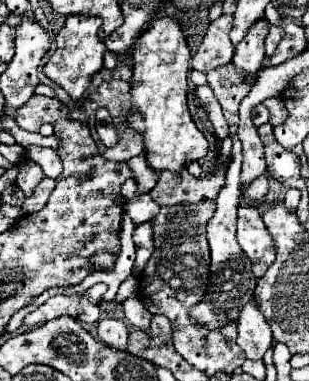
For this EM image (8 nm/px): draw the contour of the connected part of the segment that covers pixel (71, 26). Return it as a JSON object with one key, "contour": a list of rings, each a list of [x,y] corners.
{"contour":[[[69,16],[65,26],[59,30],[55,42],[57,50],[51,54],[51,58],[45,64],[45,74],[51,78],[55,84],[65,88],[73,100],[79,100],[83,92],[89,88],[93,74],[103,66],[103,54],[105,54],[105,44],[99,38],[99,28],[101,20],[95,16]]]}

